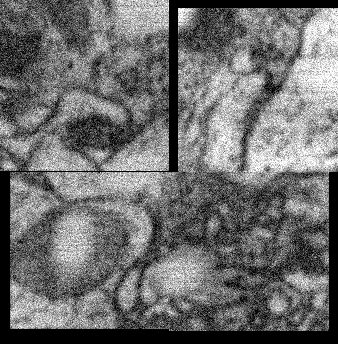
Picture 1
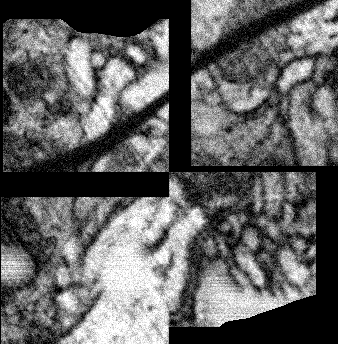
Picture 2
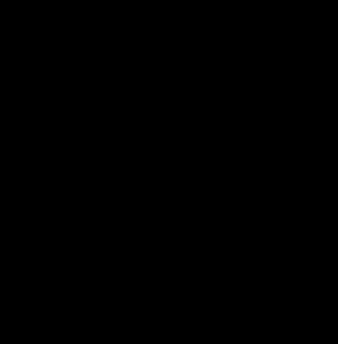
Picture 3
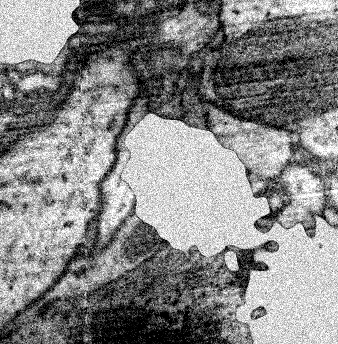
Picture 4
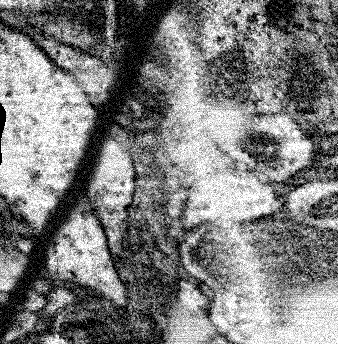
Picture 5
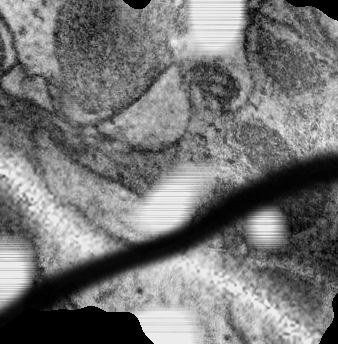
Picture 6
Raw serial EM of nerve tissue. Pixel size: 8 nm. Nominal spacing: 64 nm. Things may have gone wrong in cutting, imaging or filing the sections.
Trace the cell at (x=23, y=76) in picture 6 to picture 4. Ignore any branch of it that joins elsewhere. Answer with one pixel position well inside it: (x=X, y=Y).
(x=189, y=30)

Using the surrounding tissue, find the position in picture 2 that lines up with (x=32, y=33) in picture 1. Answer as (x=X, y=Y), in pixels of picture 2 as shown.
(x=10, y=106)

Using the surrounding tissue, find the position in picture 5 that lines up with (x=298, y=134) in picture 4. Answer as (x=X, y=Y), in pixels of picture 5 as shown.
(x=288, y=208)

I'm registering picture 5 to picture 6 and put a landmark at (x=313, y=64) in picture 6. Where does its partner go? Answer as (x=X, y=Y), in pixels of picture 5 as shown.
(x=315, y=71)

